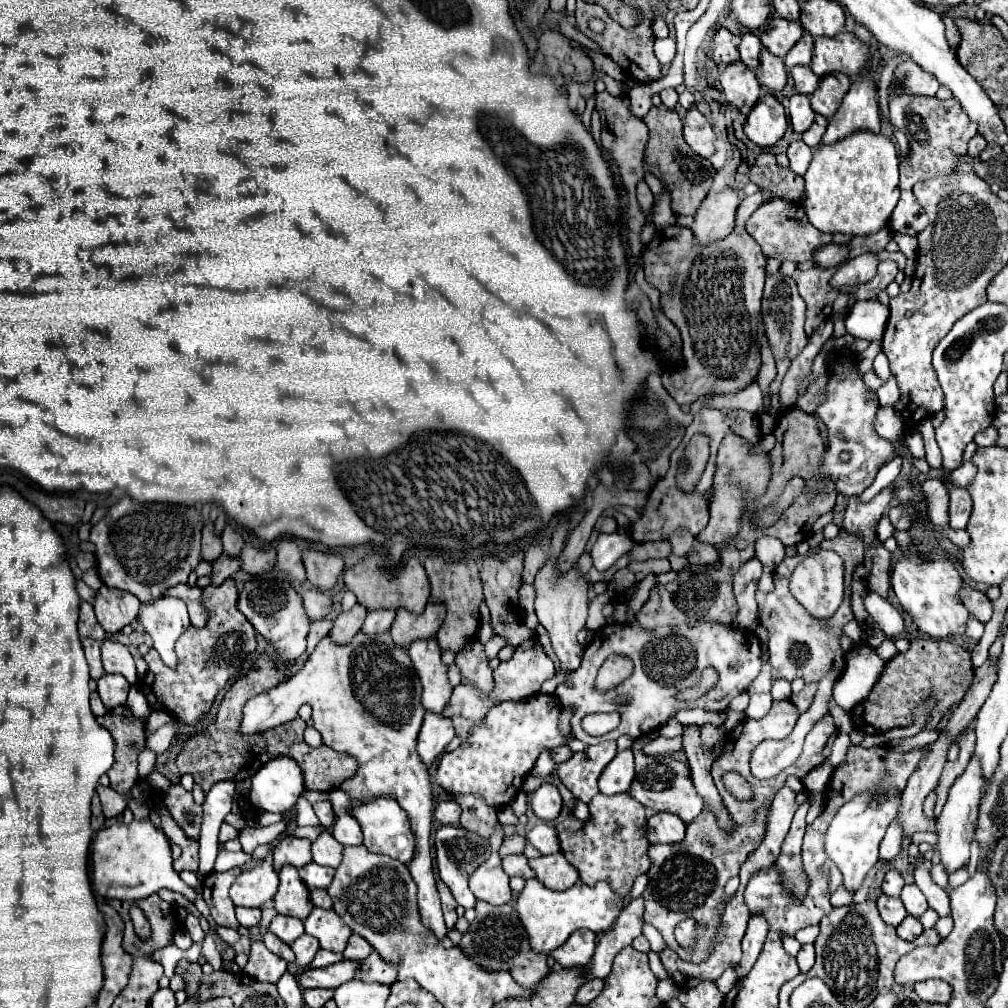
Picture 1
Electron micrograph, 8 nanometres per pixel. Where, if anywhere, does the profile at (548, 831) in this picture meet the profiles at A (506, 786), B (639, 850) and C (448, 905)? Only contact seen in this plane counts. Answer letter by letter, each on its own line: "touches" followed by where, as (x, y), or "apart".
A: apart
B: touches (557, 836)
C: apart

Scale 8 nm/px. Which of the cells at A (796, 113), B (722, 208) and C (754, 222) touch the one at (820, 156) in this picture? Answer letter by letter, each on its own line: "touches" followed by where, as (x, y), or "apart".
A: apart
B: apart
C: touches (816, 227)

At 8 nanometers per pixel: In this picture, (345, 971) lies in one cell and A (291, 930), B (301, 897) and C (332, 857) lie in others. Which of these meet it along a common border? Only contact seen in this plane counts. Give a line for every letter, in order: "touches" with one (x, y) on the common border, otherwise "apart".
A: apart
B: apart
C: apart

